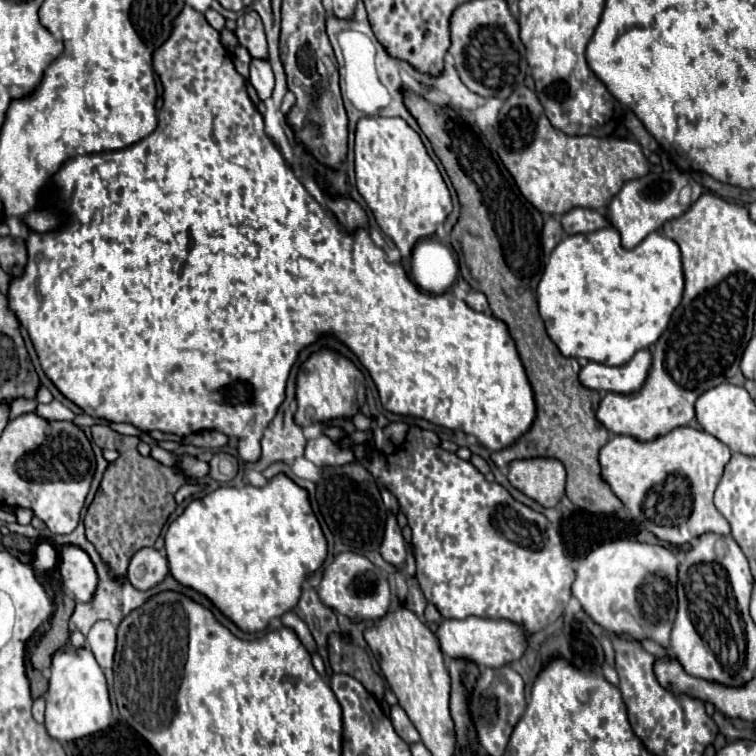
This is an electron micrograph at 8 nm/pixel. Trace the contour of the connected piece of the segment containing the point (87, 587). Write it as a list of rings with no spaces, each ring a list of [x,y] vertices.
[[[71,544],[62,548],[60,556],[59,572],[65,588],[69,588],[81,602],[91,600],[97,586],[97,572],[89,556],[81,548]]]

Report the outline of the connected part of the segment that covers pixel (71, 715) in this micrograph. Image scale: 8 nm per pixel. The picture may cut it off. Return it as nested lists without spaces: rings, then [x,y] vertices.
[[[81,646],[75,650],[57,650],[51,658],[51,678],[49,690],[45,694],[47,712],[45,712],[45,728],[47,732],[59,740],[69,742],[93,732],[105,730],[111,724],[111,702],[107,692],[107,682],[101,666],[95,662],[89,646]]]

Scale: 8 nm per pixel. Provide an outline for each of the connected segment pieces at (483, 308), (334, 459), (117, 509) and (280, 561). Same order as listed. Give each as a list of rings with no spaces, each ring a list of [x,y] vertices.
[[[471,290],[471,292],[467,294],[465,302],[467,302],[467,306],[469,306],[469,308],[473,308],[473,310],[489,314],[489,304],[487,304],[487,298],[485,298],[485,294],[483,294],[483,292],[475,292],[475,290]]]
[[[320,424],[303,428],[303,434],[308,441],[305,447],[305,458],[319,467],[339,466],[357,460],[351,450],[343,450],[335,446],[331,439],[322,432]]]
[[[93,426],[93,438],[103,438],[103,448],[119,450],[119,458],[105,470],[103,482],[85,514],[85,536],[99,550],[99,556],[115,574],[127,576],[127,566],[133,554],[141,548],[153,546],[161,534],[171,512],[175,512],[175,492],[187,484],[187,476],[177,468],[167,468],[151,456],[141,456],[137,450],[139,438],[121,436],[107,426]]]
[[[277,474],[267,486],[243,488],[221,486],[203,500],[193,500],[185,512],[171,522],[165,534],[165,554],[171,576],[199,594],[207,596],[243,632],[259,632],[269,622],[293,610],[301,596],[301,584],[327,556],[327,540],[309,506],[307,492],[285,474]]]

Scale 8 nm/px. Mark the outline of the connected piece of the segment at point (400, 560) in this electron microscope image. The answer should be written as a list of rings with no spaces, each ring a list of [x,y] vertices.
[[[389,512],[387,522],[385,522],[385,536],[381,542],[381,556],[391,562],[397,568],[405,566],[405,540],[401,534],[401,528],[395,520],[395,516]]]

